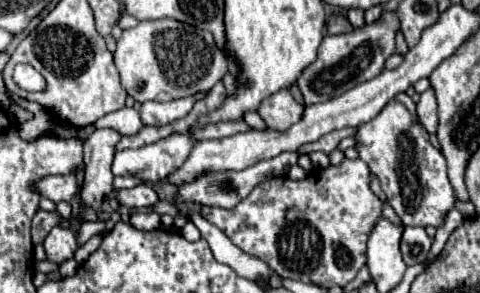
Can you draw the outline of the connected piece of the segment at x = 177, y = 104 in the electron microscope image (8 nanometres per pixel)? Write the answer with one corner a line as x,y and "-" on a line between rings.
194,94
180,100
170,100
170,102
144,102
140,106
140,118
146,126
166,126
170,122
184,118
192,110
194,102
202,96
204,94

